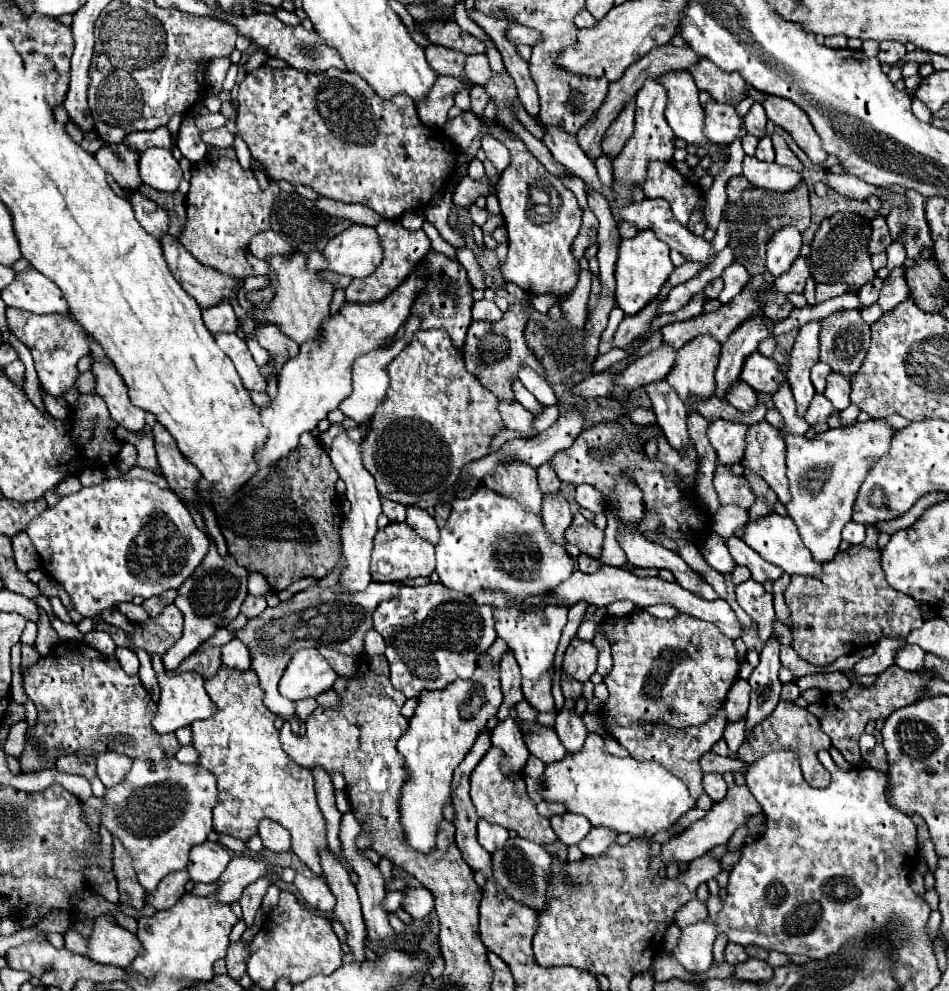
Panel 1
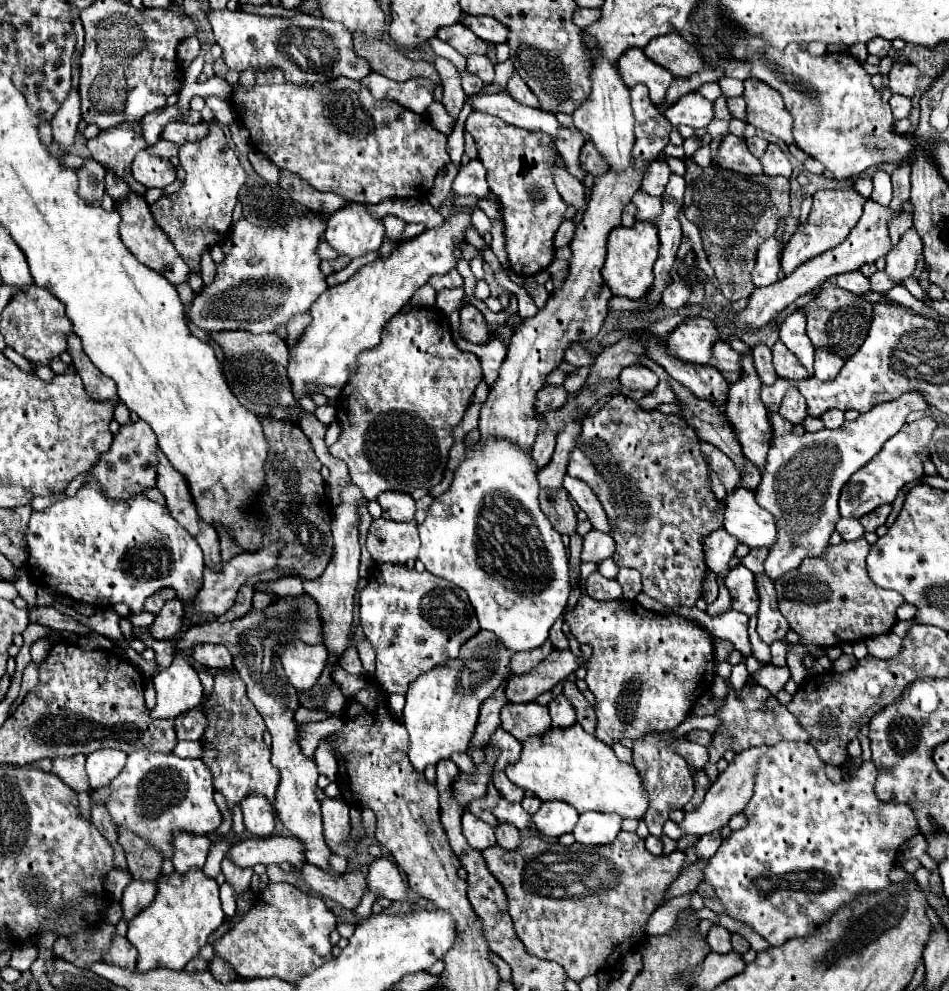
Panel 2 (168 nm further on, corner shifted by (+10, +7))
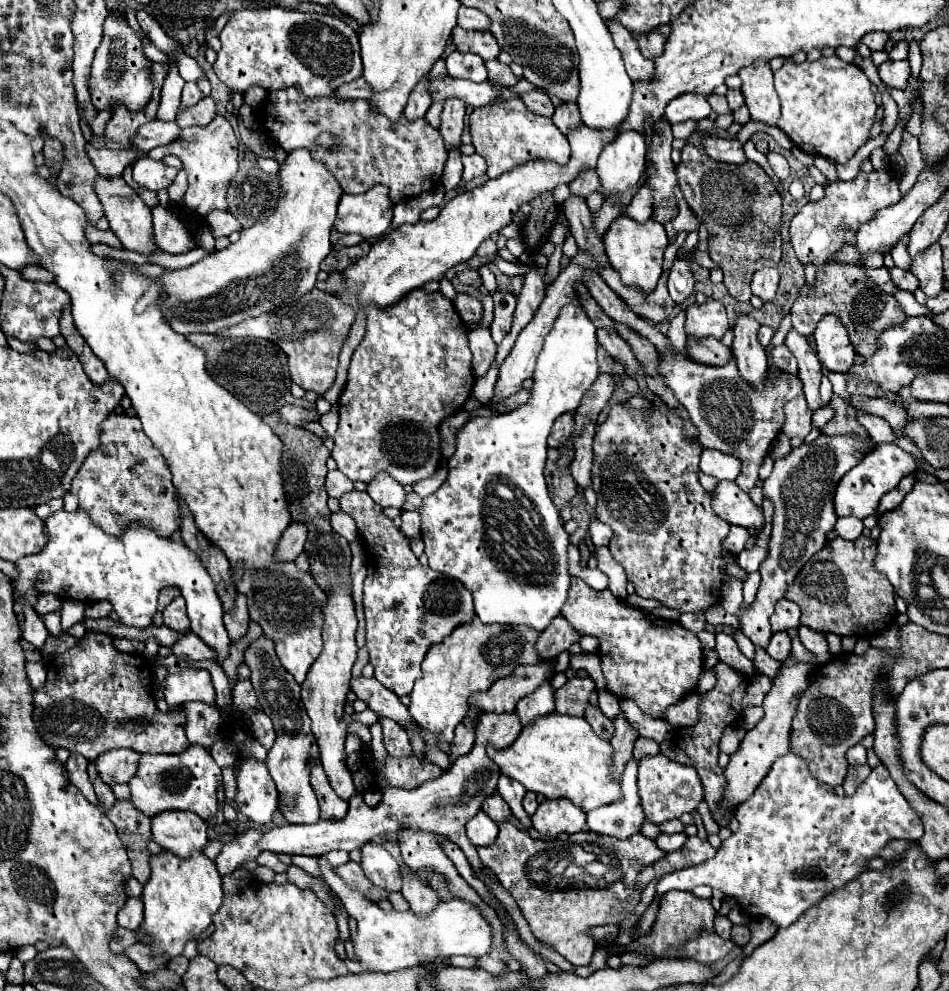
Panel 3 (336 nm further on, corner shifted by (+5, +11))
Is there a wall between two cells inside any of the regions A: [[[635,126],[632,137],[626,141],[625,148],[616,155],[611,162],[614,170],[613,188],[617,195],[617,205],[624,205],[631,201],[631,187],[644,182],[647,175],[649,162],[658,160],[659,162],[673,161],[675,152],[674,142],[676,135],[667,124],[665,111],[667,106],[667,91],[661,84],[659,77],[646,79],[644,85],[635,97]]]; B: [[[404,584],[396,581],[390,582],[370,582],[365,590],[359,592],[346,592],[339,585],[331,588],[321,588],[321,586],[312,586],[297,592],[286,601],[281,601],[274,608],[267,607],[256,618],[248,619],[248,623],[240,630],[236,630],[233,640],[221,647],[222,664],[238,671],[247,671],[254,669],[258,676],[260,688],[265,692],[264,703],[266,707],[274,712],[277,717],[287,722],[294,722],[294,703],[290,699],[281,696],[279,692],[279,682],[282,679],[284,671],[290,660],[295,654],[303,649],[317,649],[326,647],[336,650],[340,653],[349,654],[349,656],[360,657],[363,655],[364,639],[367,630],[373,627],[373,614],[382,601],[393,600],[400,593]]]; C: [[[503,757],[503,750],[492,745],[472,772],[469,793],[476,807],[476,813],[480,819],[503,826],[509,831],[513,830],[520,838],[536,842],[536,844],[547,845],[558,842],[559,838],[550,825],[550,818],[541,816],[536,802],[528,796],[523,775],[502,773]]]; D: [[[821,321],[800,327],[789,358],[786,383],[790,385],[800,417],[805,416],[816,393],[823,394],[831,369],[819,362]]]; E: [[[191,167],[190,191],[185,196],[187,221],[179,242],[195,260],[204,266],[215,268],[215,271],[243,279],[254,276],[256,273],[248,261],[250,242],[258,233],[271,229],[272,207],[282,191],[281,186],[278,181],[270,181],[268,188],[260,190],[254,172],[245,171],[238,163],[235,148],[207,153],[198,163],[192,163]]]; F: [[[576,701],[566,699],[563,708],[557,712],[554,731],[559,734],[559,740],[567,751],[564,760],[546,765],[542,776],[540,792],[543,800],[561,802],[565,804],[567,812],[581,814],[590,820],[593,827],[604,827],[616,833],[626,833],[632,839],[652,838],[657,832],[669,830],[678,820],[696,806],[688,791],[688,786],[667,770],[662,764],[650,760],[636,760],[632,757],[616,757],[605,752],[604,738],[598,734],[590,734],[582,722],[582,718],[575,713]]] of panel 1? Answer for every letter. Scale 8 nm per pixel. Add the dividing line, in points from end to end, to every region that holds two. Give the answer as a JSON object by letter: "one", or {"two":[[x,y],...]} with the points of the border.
{"A":"one","B":{"two":[[234,637],[237,637],[249,650],[251,668]]},"C":"one","D":{"two":[[818,360],[809,373],[811,384],[817,392]]},"E":"one","F":{"two":[[589,733],[578,751],[567,753]]}}

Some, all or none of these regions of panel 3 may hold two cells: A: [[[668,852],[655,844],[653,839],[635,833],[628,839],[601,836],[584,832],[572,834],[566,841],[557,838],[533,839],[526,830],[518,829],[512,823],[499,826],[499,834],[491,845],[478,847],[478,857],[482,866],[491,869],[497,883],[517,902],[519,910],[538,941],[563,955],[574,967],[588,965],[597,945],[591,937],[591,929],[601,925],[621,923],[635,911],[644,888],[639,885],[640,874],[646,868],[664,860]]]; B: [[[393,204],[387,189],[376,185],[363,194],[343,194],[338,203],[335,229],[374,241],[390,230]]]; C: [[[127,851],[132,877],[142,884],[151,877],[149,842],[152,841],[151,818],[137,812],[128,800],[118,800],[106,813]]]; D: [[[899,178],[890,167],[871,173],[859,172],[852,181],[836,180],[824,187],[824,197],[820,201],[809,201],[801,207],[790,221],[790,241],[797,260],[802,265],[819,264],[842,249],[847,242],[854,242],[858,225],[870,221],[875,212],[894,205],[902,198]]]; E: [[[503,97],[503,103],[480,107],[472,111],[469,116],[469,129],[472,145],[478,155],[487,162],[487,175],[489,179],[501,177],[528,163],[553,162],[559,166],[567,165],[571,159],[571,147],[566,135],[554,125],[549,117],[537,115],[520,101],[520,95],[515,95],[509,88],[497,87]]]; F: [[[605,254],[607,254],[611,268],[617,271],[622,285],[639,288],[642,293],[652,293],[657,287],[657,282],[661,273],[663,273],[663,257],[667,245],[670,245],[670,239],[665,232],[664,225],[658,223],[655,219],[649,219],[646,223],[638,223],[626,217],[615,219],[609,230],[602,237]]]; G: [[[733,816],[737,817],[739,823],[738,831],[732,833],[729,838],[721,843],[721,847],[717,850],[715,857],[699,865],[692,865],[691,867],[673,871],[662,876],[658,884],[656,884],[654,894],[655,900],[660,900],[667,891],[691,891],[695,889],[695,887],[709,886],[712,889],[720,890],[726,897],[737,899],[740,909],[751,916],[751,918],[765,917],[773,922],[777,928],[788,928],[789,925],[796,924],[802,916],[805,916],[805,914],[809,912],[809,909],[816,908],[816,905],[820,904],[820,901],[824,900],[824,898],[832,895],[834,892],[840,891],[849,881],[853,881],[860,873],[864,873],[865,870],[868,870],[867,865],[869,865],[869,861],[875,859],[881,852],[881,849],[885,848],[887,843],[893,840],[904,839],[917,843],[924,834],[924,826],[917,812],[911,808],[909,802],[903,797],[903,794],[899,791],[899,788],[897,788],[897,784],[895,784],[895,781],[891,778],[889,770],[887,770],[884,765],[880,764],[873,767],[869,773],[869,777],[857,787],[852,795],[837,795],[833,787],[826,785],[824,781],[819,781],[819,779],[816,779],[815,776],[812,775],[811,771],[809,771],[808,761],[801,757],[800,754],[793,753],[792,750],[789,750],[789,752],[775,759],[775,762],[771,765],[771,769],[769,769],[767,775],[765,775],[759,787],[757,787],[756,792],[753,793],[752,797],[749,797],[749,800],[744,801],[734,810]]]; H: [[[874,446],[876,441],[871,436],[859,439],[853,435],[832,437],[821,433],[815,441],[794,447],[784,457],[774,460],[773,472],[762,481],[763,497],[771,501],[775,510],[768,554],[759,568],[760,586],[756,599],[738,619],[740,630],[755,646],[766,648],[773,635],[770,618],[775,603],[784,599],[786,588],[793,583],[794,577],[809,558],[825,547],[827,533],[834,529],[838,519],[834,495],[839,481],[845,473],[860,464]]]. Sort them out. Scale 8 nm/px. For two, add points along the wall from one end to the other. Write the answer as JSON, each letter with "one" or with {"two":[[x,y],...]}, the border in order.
{"A":"one","B":"one","C":"one","D":"one","E":"one","F":"one","G":"one","H":"one"}

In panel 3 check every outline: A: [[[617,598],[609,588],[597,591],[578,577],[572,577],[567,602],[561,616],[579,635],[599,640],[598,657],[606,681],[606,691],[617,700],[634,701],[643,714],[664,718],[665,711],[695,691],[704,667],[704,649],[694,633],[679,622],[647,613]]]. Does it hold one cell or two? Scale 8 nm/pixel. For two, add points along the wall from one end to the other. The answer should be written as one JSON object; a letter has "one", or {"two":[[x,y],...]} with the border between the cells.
{"A":"one"}

